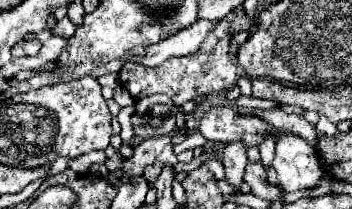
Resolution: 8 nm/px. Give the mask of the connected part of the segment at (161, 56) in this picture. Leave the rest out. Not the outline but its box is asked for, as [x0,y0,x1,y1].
[131,20,217,66]

